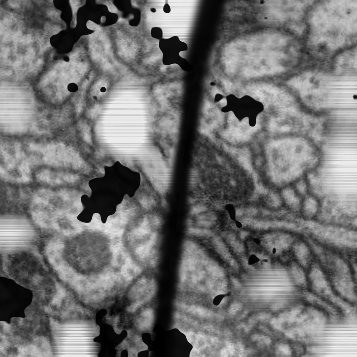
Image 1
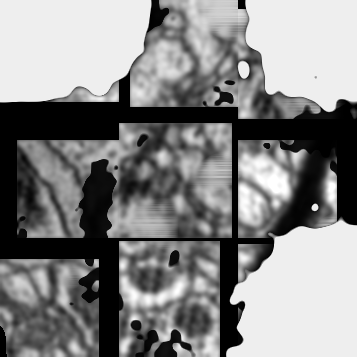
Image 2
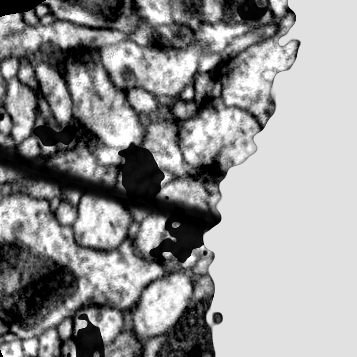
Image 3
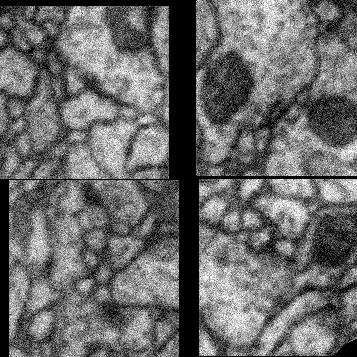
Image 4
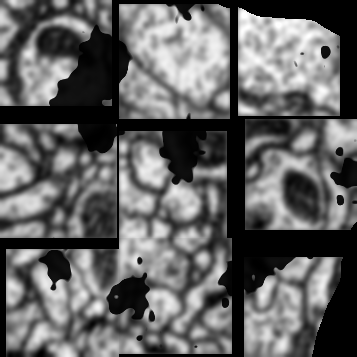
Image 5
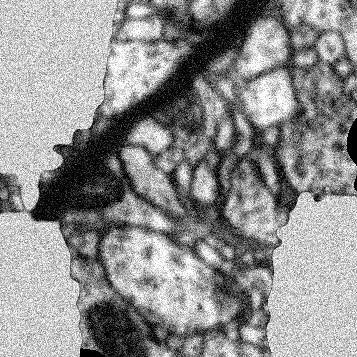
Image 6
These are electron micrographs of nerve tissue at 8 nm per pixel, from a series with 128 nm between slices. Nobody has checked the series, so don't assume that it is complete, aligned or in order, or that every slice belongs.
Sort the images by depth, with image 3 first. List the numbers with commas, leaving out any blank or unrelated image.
3, 1, 6, 5, 2, 4

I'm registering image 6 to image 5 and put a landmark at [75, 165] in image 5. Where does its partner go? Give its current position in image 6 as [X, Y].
[223, 127]

